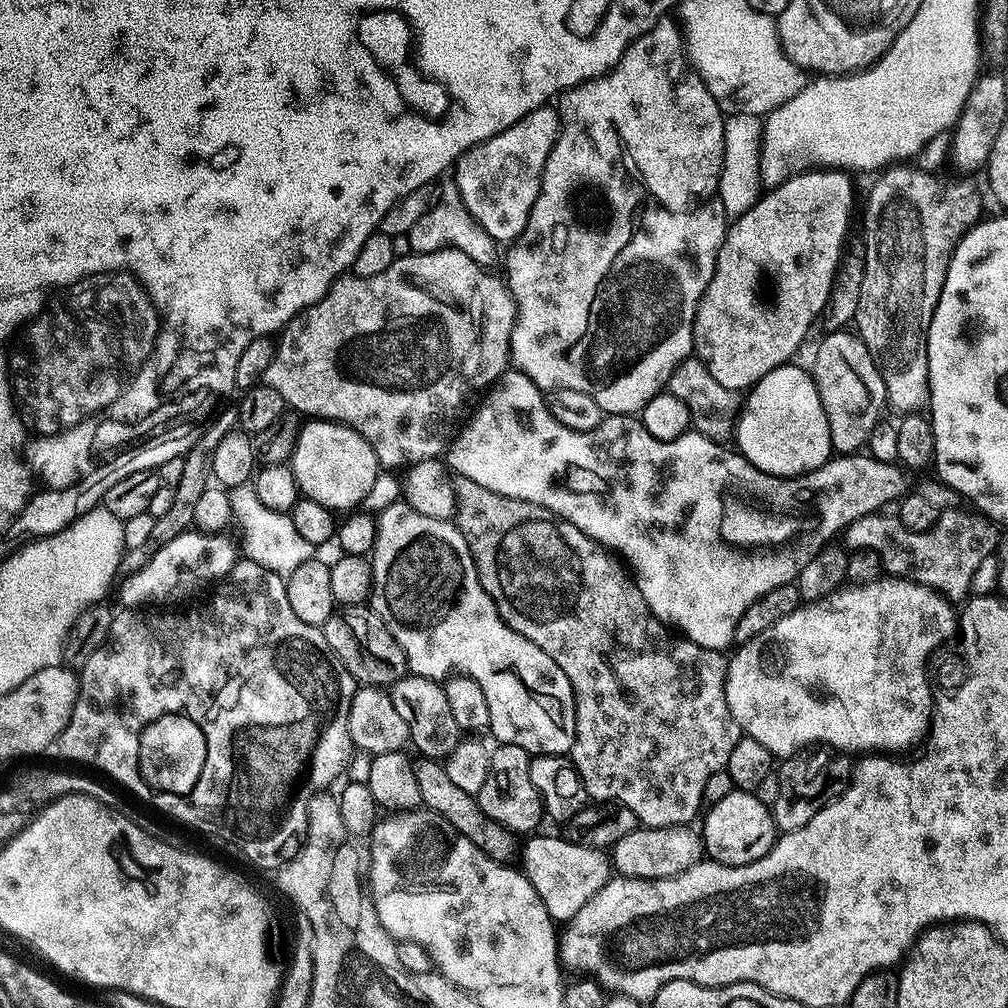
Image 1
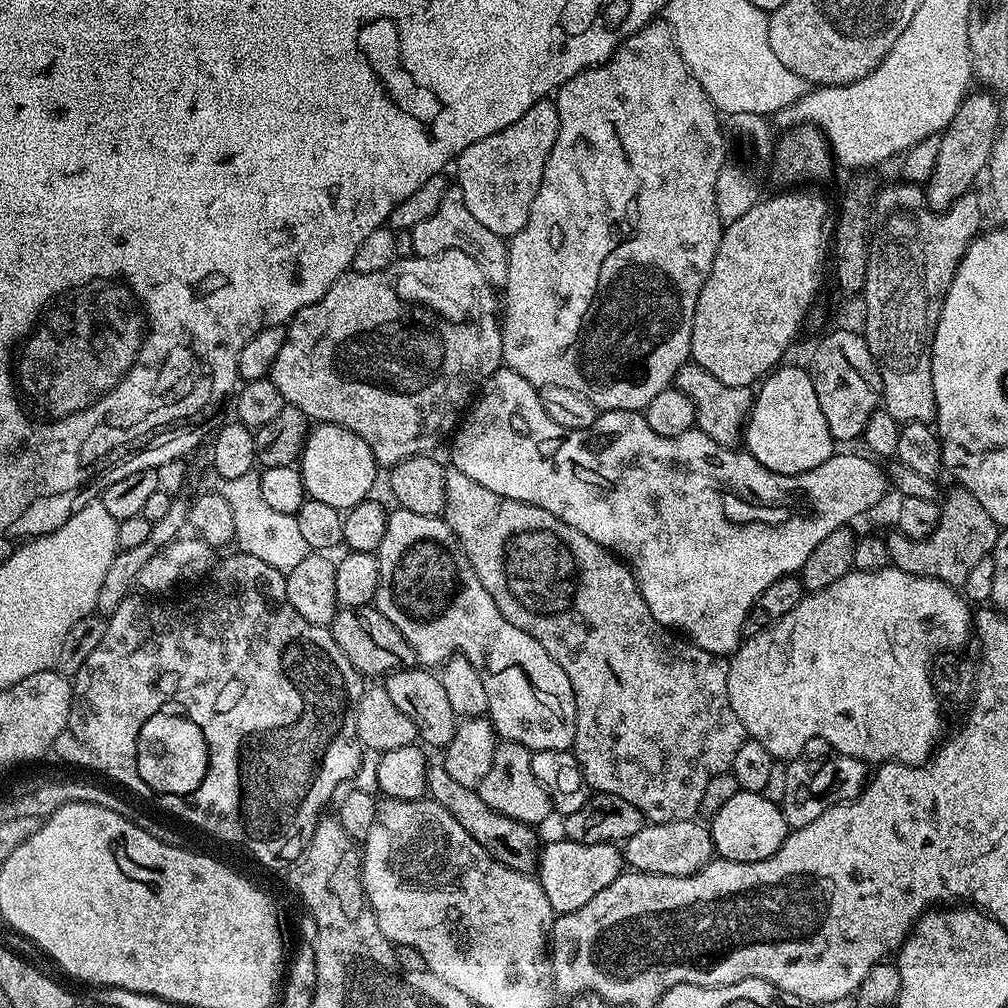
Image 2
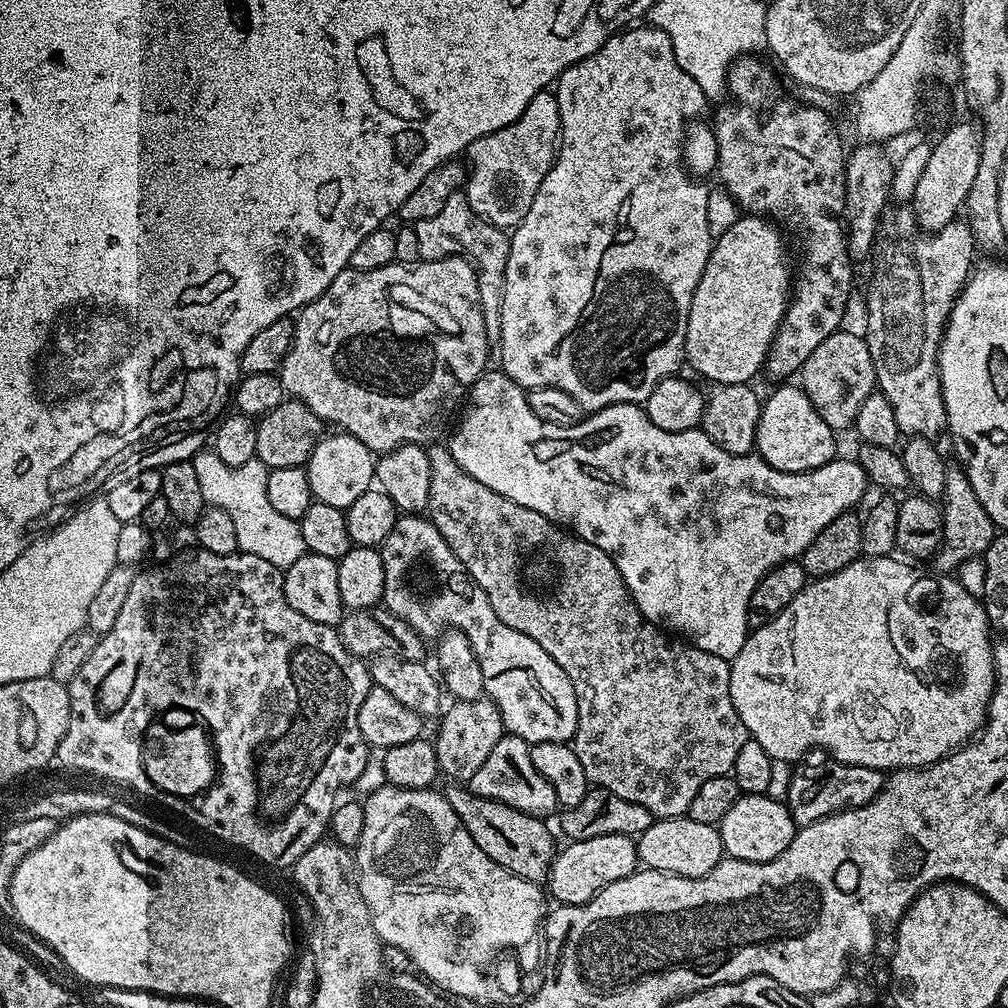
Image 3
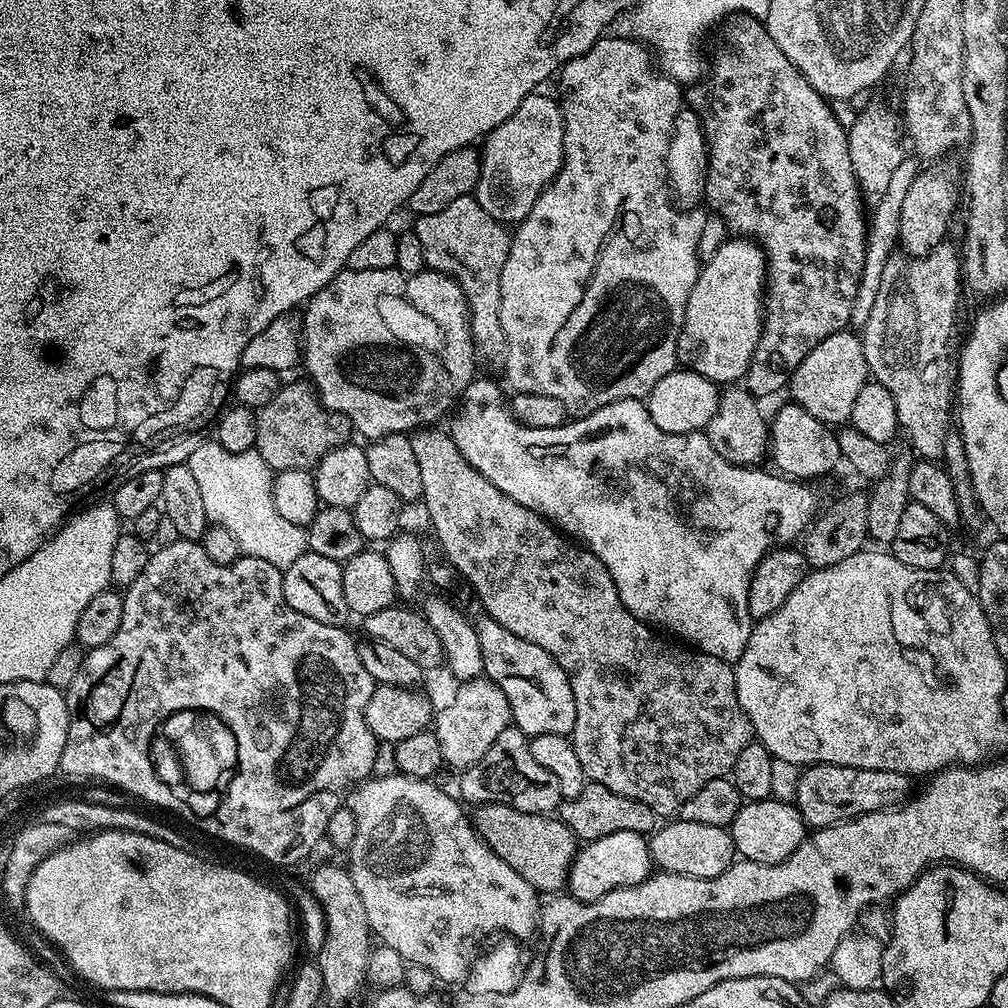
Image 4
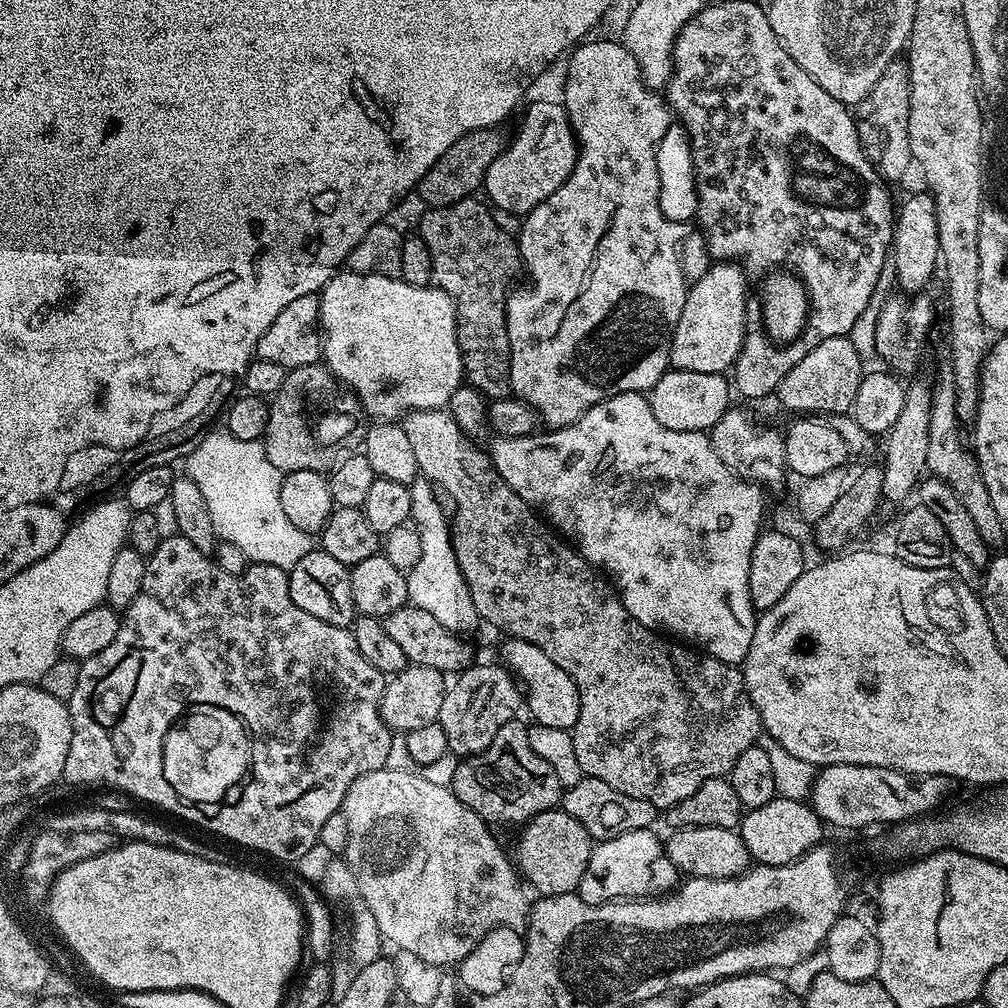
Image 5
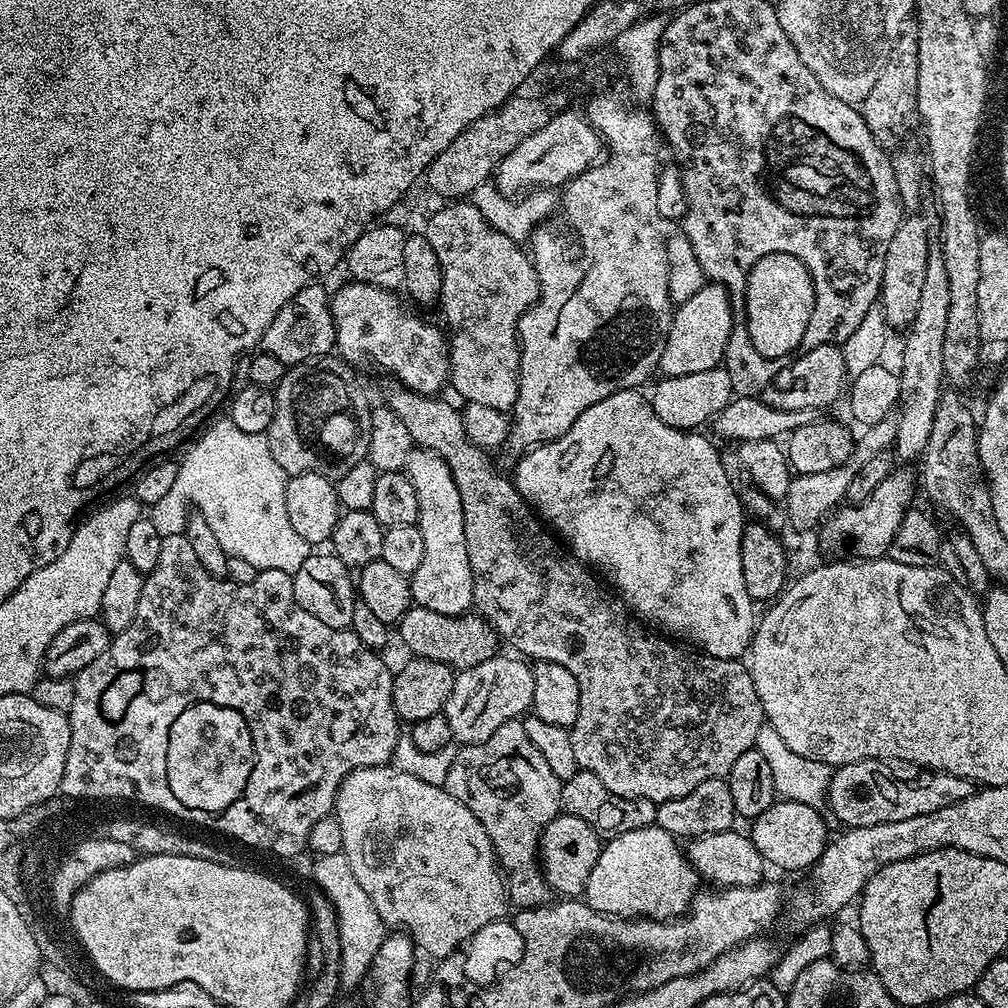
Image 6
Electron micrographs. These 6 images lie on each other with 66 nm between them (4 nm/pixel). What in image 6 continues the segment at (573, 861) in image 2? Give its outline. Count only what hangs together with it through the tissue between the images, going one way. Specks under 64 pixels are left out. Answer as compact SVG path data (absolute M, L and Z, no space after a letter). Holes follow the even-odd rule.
M655 826L630 830L621 836L611 837L601 847L598 862L594 862L594 870L590 872L590 878L582 893L583 899L594 911L613 918L671 920L683 916L698 895L696 887L702 884L702 877L688 860L685 849L676 844L679 844L677 837Z

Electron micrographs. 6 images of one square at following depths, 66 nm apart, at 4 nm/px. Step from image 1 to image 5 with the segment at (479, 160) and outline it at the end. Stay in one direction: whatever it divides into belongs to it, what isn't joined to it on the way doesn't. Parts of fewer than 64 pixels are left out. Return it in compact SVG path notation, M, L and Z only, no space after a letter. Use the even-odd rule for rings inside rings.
M552 100L534 101L525 110L524 117L520 120L520 129L513 134L512 138L510 136L504 149L494 158L494 162L490 163L490 168L486 170L482 192L488 195L486 197L487 203L493 209L501 208L504 212L526 214L530 210L534 210L534 206L538 206L546 198L550 198L550 194L554 194L558 190L558 186L562 186L562 182L566 182L573 166L576 165L577 155L576 133L570 126L563 103L556 101L555 104Z

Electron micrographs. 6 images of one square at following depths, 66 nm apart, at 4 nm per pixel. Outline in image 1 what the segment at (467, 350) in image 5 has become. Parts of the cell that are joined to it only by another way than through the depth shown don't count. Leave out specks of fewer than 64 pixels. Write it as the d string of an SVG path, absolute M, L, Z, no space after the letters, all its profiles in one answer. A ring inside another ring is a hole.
M441 179L435 185L435 188L436 201L433 204L431 201L425 207L421 217L414 223L413 228L407 232L411 251L413 253L437 252L440 248L457 248L462 250L462 254L474 258L474 262L485 266L491 265L491 260L496 256L498 241L490 238L490 234L486 234L486 230L482 230L480 223L466 210L455 179Z

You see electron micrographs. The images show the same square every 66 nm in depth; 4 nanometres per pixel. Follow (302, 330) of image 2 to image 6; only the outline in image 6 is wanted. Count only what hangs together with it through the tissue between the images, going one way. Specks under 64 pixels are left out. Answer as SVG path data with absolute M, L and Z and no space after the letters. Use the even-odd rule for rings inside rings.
M344 284L331 293L332 316L336 320L335 351L353 366L369 360L384 372L397 376L403 387L424 396L439 393L450 376L450 348L446 336L420 316L404 312L395 291L373 284Z

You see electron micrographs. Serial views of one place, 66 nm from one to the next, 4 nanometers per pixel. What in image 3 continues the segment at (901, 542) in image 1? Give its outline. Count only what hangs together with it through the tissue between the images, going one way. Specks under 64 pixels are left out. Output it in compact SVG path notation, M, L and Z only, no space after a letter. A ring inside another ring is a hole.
M956 462L949 463L946 470L942 511L944 514L944 537L940 543L940 549L936 551L934 563L937 564L935 567L941 573L952 574L960 569L968 559L983 557L987 547L998 535L998 529L990 518L990 514L986 514L986 506L982 506L982 502L978 502L978 494L974 494L974 486L970 486L963 467Z

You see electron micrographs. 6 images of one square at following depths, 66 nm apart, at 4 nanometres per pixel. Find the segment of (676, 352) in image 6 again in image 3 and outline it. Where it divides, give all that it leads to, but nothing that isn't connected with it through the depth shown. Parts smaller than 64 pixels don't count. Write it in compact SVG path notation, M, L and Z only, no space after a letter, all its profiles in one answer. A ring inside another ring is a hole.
M744 214L726 230L726 234L715 237L712 253L706 262L706 270L702 270L702 278L698 282L698 290L694 290L694 302L690 302L690 318L686 322L686 342L684 343L684 360L700 376L705 376L712 384L746 384L755 381L755 376L762 372L765 360L775 340L776 332L784 320L790 303L790 289L794 284L794 272L788 269L788 260L784 257L784 240L780 237L777 225L771 219L759 214Z

